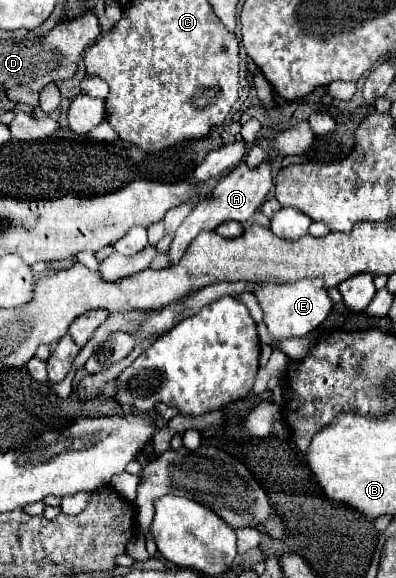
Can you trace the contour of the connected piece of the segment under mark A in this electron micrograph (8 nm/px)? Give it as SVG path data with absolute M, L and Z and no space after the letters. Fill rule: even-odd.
M241 163L237 169L233 169L231 173L227 173L217 187L213 189L213 193L209 193L209 197L201 199L201 203L197 203L191 211L191 215L181 223L181 227L177 229L171 247L167 251L169 257L169 265L175 265L181 255L185 253L185 249L189 247L189 243L201 233L201 231L215 231L219 225L227 223L227 221L249 221L253 217L253 213L263 205L269 189L271 189L271 163L261 163L261 167L257 167L257 171L249 171L249 167L245 163Z

